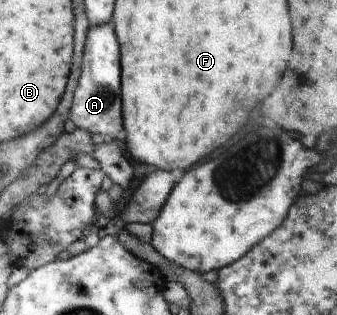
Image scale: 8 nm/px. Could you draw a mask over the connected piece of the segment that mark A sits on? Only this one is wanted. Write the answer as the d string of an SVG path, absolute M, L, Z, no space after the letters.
M111 25L89 29L85 51L83 51L82 72L74 89L70 119L76 127L91 133L99 133L108 139L123 129L121 121L121 63L119 63L119 43Z

